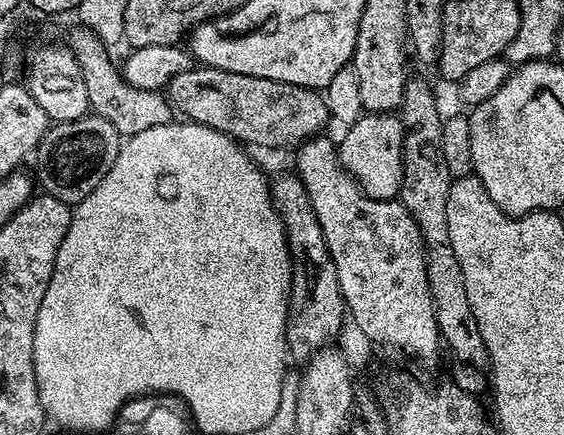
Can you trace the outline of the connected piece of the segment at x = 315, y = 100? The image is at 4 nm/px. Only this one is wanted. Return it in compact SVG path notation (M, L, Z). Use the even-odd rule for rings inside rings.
M192 66L191 70L173 77L165 88L165 94L174 110L190 122L200 123L206 127L217 129L225 133L230 139L240 144L252 143L255 147L291 147L298 148L300 143L314 139L324 130L323 126L329 122L327 100L318 90L289 85L281 81L269 81L265 77L249 77L245 73L229 73L225 69Z

